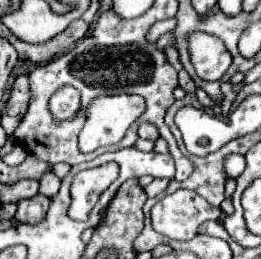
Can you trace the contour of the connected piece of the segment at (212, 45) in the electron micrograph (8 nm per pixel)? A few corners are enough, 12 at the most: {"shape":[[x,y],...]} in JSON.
{"shape":[[189,34],[189,54],[203,80],[219,80],[231,64],[225,44]]}

